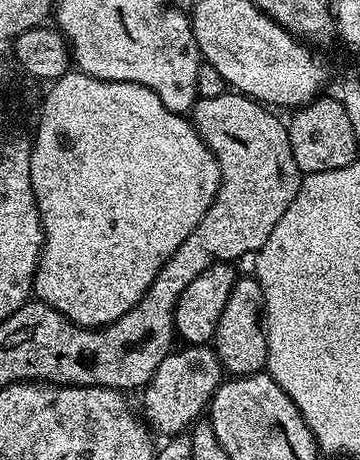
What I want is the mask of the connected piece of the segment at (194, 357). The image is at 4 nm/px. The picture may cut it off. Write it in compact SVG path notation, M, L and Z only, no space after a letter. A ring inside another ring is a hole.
M188 344L175 349L160 362L155 371L155 377L151 379L148 385L142 390L143 409L141 408L144 420L150 423L150 426L156 430L159 429L161 436L172 437L182 434L191 424L195 423L202 413L208 408L208 403L217 391L218 385L223 381L224 368L218 361L216 351L208 344Z

